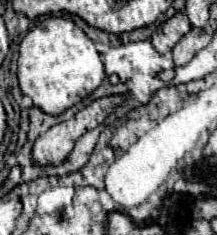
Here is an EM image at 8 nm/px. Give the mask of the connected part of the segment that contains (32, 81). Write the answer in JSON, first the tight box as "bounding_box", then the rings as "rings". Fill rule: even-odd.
{"bounding_box":[17,17,105,115],"rings":[[[47,17],[23,37],[17,77],[21,93],[29,95],[35,107],[49,115],[61,115],[101,85],[105,69],[95,43],[71,19]]]}

